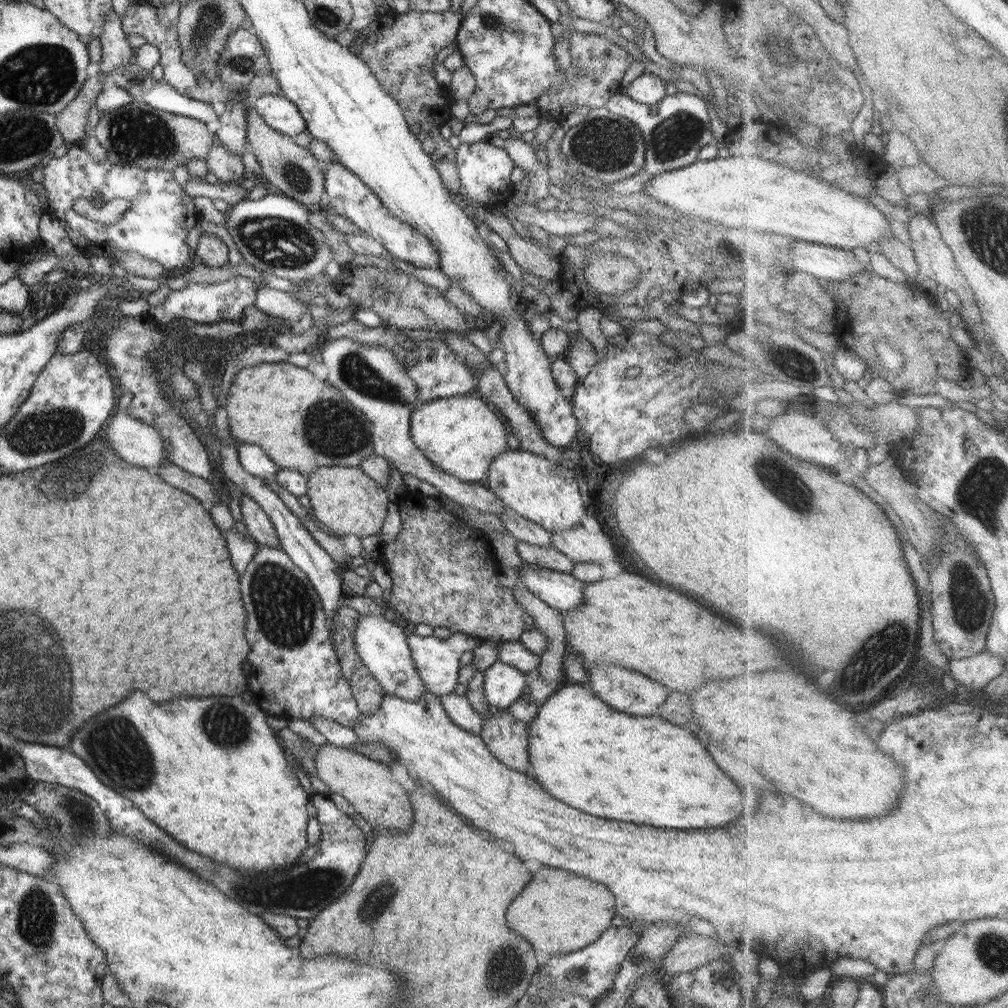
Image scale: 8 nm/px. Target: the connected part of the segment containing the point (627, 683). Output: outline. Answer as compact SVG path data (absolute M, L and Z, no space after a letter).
M586 666L586 670L589 672L590 686L600 700L630 716L658 716L658 708L664 704L664 696L670 692L662 684L620 666Z

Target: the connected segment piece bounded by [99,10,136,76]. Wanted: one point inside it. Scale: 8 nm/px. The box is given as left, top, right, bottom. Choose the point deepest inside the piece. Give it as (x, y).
(116, 51)

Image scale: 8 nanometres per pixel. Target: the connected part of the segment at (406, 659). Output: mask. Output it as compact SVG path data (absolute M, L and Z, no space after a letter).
M358 613L353 639L357 655L380 683L385 694L415 701L428 691L412 660L406 634L398 624L372 613Z

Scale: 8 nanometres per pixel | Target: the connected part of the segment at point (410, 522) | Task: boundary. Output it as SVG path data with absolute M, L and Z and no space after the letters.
M406 490L395 503L399 505L402 530L394 542L383 547L381 562L393 582L387 593L390 606L404 619L415 624L448 628L450 632L481 640L485 638L485 642L494 643L518 641L524 631L534 628L534 619L517 605L512 589L498 581L500 566L492 556L486 533L466 524L463 518L449 511L439 498L423 495L420 491Z

